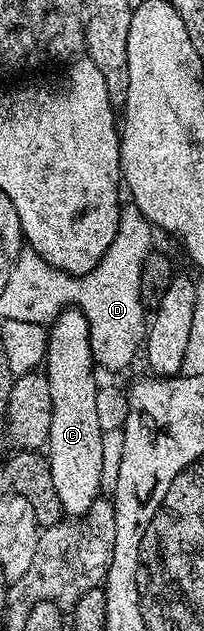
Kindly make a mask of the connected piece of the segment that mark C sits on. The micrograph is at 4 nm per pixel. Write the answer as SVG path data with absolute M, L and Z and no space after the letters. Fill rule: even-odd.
M65 308L47 327L47 332L46 373L52 415L46 457L61 511L68 516L79 516L85 514L90 504L102 494L102 440L106 432L98 424L96 415L98 367L90 348L88 321L79 308Z

